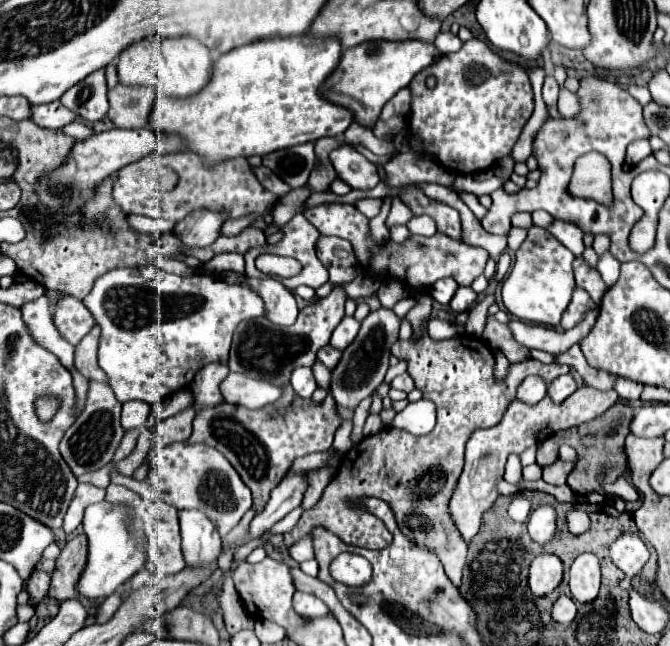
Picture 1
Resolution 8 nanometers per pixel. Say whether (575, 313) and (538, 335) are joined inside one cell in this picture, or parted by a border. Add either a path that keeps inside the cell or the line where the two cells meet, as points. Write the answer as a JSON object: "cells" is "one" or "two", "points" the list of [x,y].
{"cells":"two","points":[[560,327],[563,330],[577,327],[580,323],[584,322],[586,315],[590,311],[597,308]]}

